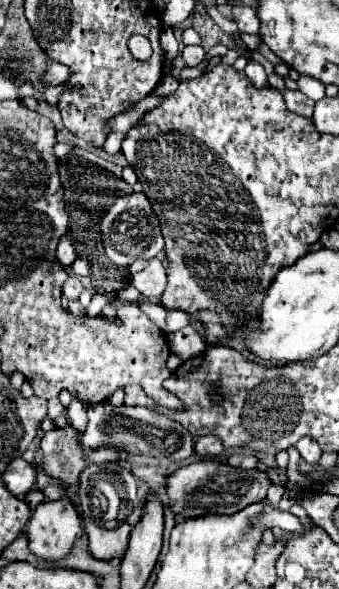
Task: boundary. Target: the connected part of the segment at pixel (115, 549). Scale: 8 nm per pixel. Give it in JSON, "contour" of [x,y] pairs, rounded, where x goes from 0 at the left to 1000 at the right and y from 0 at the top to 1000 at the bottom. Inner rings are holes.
{"contour":[[[239,839],[245,846],[245,883],[263,907],[263,934],[292,951],[333,951],[363,947],[381,924],[381,907],[392,900],[392,890],[375,883],[351,883],[333,900],[316,900],[304,893],[304,879],[280,873],[280,859],[263,846],[263,839]]]}

